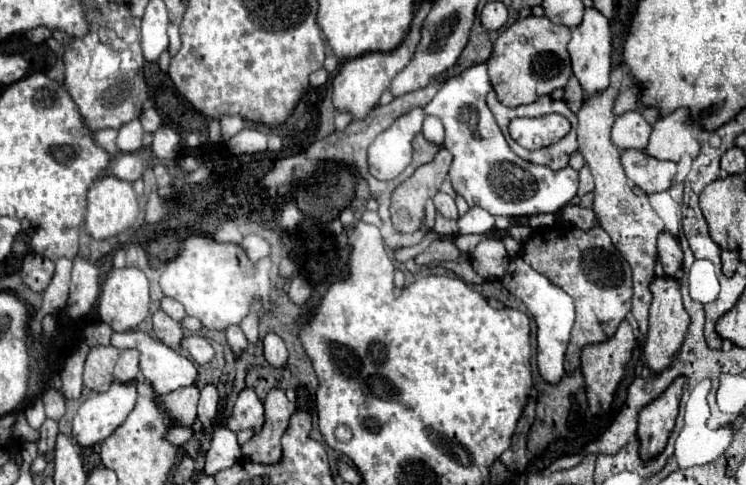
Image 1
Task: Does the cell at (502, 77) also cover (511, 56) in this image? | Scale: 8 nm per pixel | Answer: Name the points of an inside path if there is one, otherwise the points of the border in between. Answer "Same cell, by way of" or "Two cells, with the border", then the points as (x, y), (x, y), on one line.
Same cell, by way of (513, 67)

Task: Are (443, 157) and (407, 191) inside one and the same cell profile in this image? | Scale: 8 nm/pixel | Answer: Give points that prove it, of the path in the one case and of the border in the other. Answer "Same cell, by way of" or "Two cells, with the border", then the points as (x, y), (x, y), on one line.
Same cell, by way of (427, 177)

